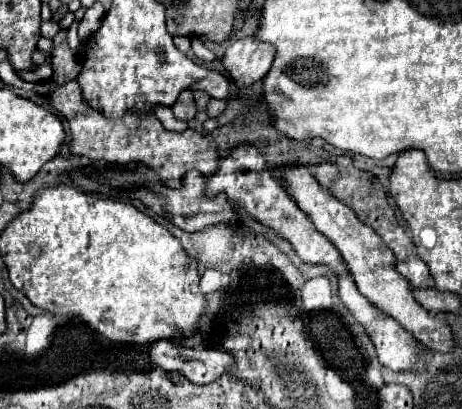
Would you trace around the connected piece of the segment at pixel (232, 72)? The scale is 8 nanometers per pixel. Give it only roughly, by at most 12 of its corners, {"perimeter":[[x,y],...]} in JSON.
{"perimeter":[[245,37],[221,63],[237,87],[265,77],[273,45]]}

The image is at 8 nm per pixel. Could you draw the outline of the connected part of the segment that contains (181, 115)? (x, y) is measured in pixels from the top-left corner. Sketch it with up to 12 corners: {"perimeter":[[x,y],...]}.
{"perimeter":[[183,91],[173,105],[179,121],[191,121],[197,109],[193,91]]}

